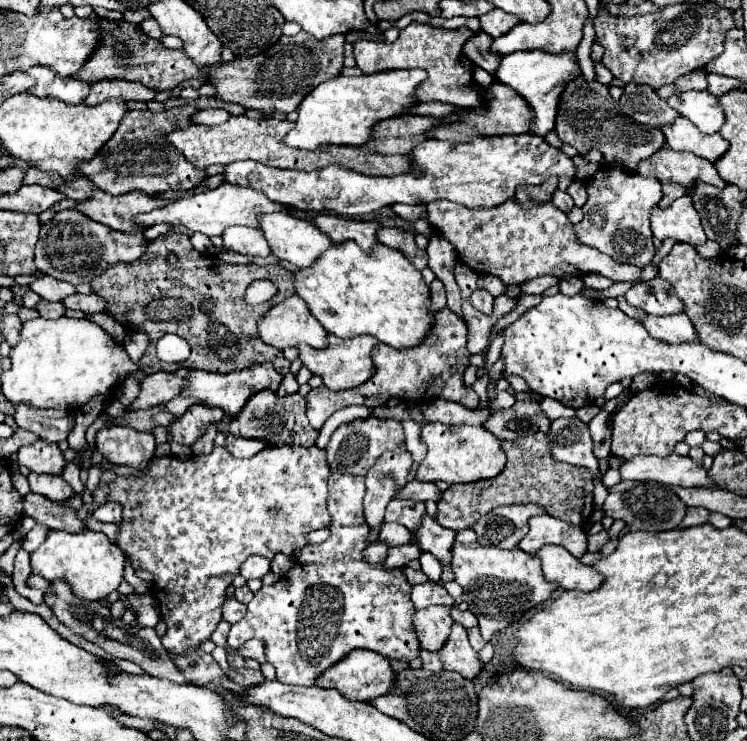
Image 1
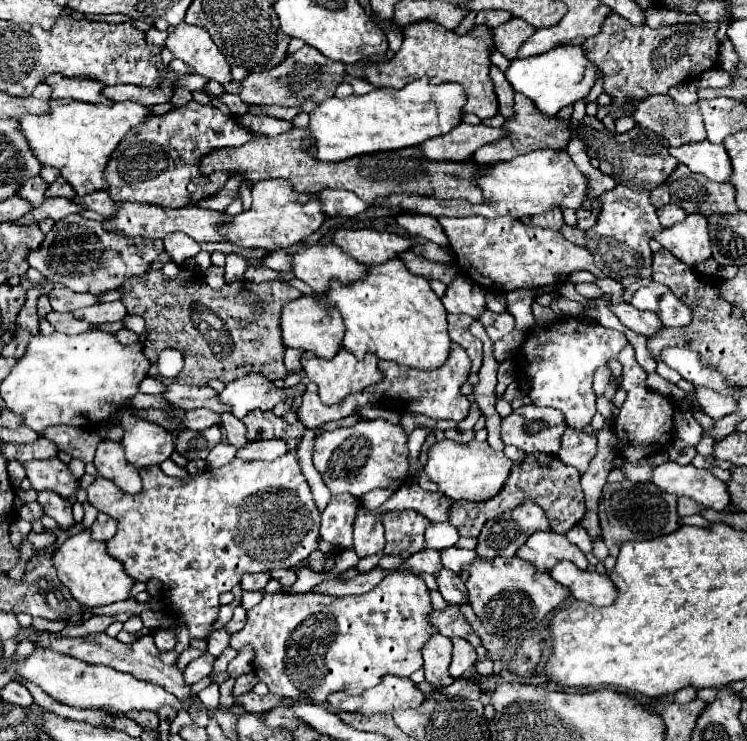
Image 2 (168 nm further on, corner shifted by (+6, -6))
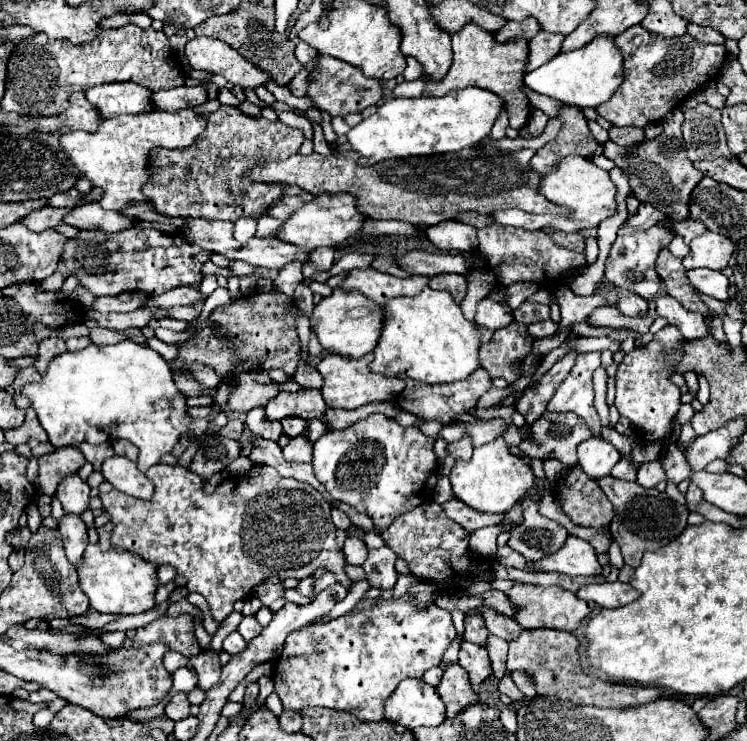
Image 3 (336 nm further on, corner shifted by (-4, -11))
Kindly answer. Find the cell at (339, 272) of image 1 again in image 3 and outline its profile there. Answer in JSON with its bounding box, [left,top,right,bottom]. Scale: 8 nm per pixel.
[371,288,481,384]

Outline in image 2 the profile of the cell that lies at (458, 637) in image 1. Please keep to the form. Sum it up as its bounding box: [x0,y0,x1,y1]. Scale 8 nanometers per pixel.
[449,637,477,679]

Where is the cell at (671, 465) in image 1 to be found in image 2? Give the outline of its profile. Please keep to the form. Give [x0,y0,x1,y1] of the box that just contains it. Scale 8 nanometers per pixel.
[651,461,729,511]

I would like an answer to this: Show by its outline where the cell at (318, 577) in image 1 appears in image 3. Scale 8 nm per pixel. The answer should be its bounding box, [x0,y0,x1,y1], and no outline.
[275,596,455,722]

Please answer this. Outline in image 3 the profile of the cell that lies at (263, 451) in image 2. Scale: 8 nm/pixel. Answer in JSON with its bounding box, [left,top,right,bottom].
[283,436,313,462]

